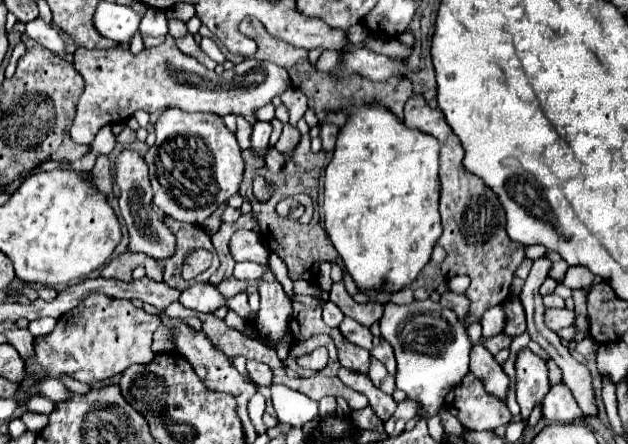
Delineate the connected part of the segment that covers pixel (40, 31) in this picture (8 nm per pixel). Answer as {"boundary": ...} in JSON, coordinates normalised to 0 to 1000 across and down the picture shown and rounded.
{"boundary":[[[54,43],[48,52],[41,52],[41,79],[51,83],[54,92],[61,92],[64,101],[70,101],[73,110],[99,124],[102,110],[99,110],[99,88],[92,83],[92,65],[70,52],[67,43]]]}

